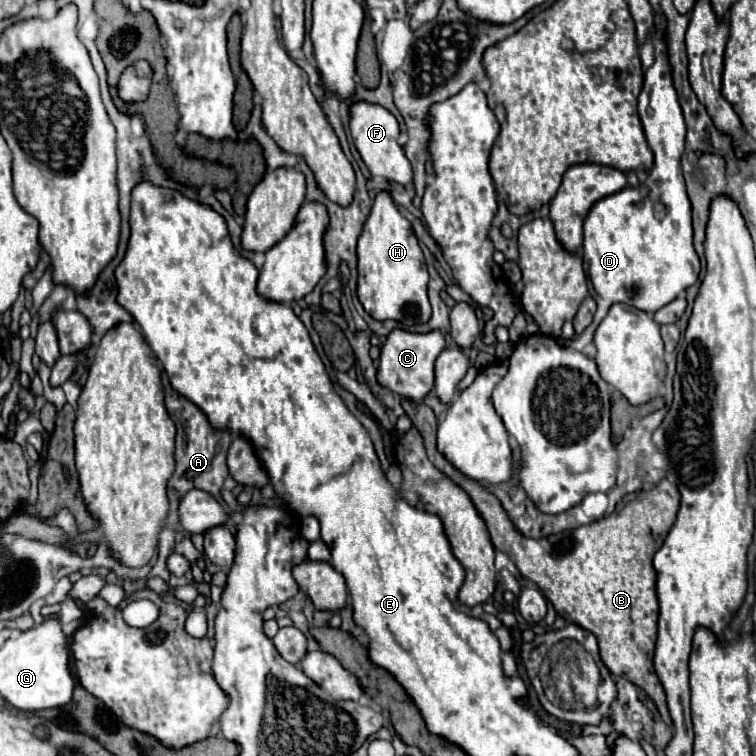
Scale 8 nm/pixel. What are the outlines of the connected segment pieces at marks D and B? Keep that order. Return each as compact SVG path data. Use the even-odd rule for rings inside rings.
M657 19L655 63L645 71L645 83L639 95L639 117L655 161L645 183L639 183L637 187L627 185L625 189L599 199L585 219L583 263L595 290L591 293L597 301L597 313L587 331L577 341L567 343L577 351L583 351L583 347L593 341L595 327L613 303L625 303L655 313L691 287L699 277L701 267L693 249L691 203L679 165L685 145L685 121L667 63L663 27L665 21Z
M411 401L405 407L405 413L423 435L431 463L435 463L439 471L443 471L461 489L465 489L475 503L479 515L487 523L495 549L505 551L507 545L511 557L515 557L519 573L525 579L533 581L545 593L555 611L567 623L573 621L579 627L591 631L599 641L599 653L605 667L613 675L625 677L627 681L645 689L653 699L661 719L671 725L665 693L653 669L659 603L655 595L655 569L651 565L651 559L663 545L663 539L675 521L679 509L677 485L669 479L661 479L653 489L637 491L625 497L617 505L619 511L613 511L599 521L543 539L531 539L515 531L515 525L511 523L507 511L503 511L503 505L499 503L499 499L495 499L495 495L491 495L491 491L465 477L459 469L447 463L447 459L443 459L443 455L435 447L437 419L433 409L425 403Z

